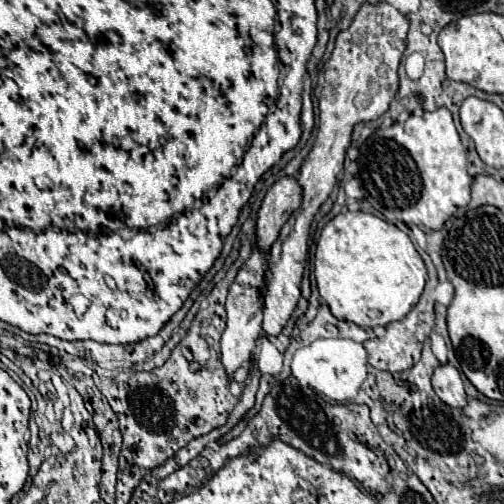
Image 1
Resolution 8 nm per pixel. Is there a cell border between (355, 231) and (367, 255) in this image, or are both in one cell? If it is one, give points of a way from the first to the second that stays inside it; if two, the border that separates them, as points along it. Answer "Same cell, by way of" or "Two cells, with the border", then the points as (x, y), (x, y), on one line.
Same cell, by way of (370, 242)

